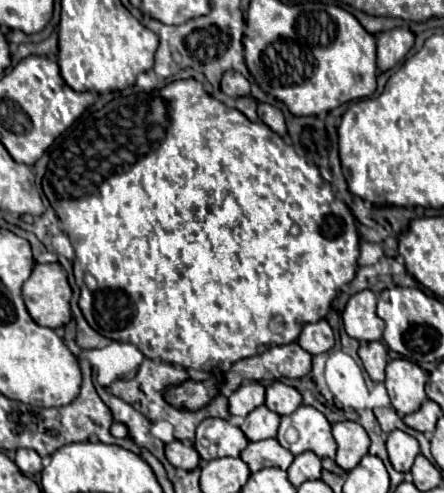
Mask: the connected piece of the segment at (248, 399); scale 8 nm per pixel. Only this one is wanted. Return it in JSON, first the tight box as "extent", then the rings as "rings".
{"extent":[227,382,265,416],"rings":[[[259,382],[241,384],[227,398],[231,416],[247,416],[251,410],[261,406],[263,402],[265,402],[265,388]]]}

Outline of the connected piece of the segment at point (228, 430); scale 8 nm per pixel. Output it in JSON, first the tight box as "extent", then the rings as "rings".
{"extent":[195,418,249,460],"rings":[[[205,418],[197,426],[195,450],[203,460],[215,460],[225,456],[239,456],[241,450],[249,444],[245,434],[221,418]]]}

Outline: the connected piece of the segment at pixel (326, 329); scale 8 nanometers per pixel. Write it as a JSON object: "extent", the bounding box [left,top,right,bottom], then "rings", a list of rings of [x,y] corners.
{"extent":[299,320,333,354],"rings":[[[319,320],[315,324],[305,324],[299,336],[299,346],[307,350],[309,354],[321,354],[333,348],[333,330],[325,320]]]}

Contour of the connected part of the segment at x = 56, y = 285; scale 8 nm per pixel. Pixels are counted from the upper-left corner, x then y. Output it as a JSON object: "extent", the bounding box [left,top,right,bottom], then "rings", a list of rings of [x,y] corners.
{"extent":[23,264,73,328],"rings":[[[35,264],[29,280],[23,284],[23,298],[31,318],[39,326],[47,326],[47,328],[65,326],[71,320],[71,308],[69,308],[71,294],[73,294],[71,286],[67,282],[67,274],[61,268],[61,264]]]}

